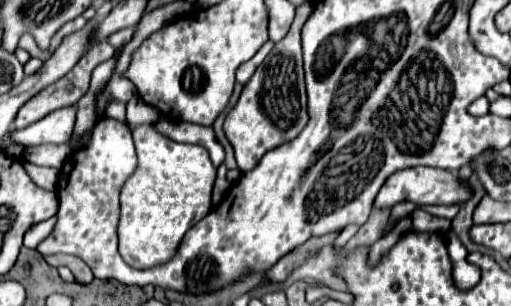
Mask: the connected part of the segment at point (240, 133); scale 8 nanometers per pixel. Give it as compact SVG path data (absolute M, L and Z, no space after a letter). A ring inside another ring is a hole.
M306 16L294 18L288 34L274 44L270 56L258 66L250 82L244 86L238 104L230 110L224 122L226 138L234 146L236 162L242 172L250 172L268 150L278 148L284 142L292 142L308 124L308 98L300 48L300 28L304 20ZM272 56L280 60L272 60Z

